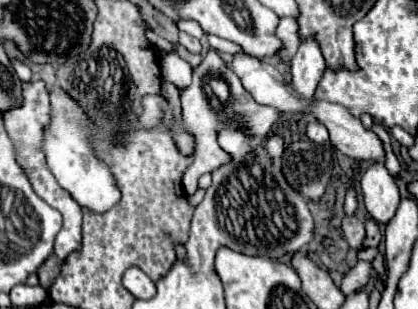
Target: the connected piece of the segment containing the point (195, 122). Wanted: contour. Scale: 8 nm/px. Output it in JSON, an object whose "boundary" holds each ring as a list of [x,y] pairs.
{"boundary":[[[213,49],[207,51],[203,61],[193,69],[193,83],[181,91],[181,103],[183,103],[183,127],[195,137],[195,161],[183,175],[183,189],[187,195],[195,193],[197,181],[203,173],[211,173],[223,163],[229,163],[229,155],[225,155],[225,151],[221,151],[221,145],[217,143],[217,131],[221,131],[225,123],[241,119],[249,135],[257,135],[257,139],[263,139],[271,131],[271,127],[279,121],[279,111],[267,105],[259,105],[243,89],[235,71],[227,67],[219,53]]]}

